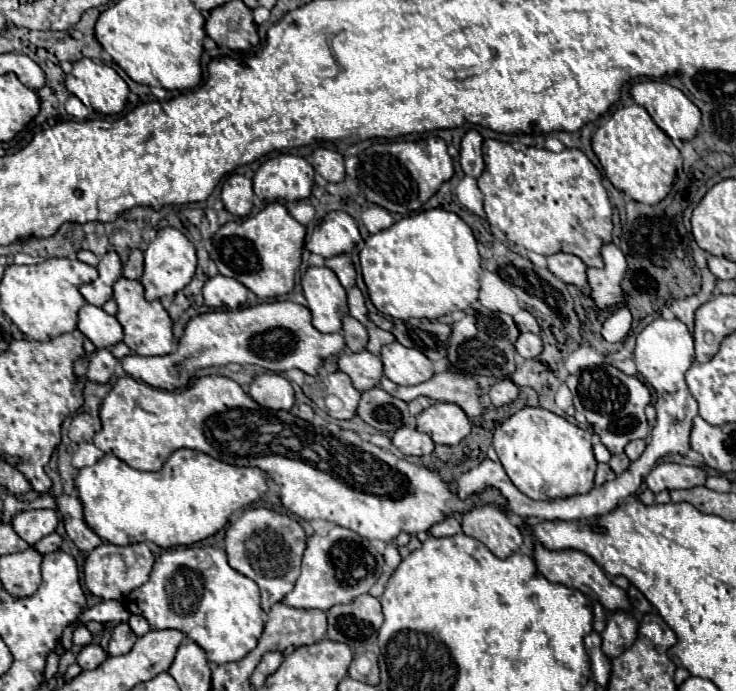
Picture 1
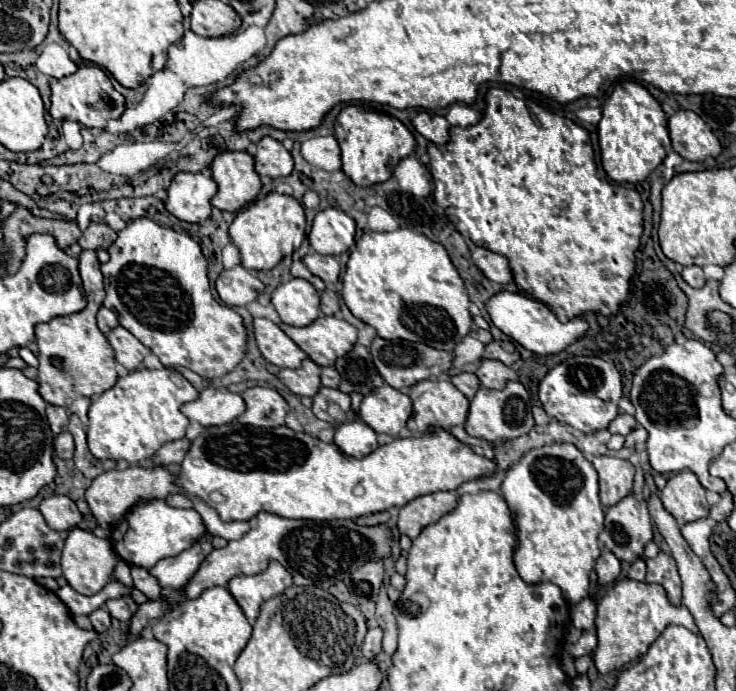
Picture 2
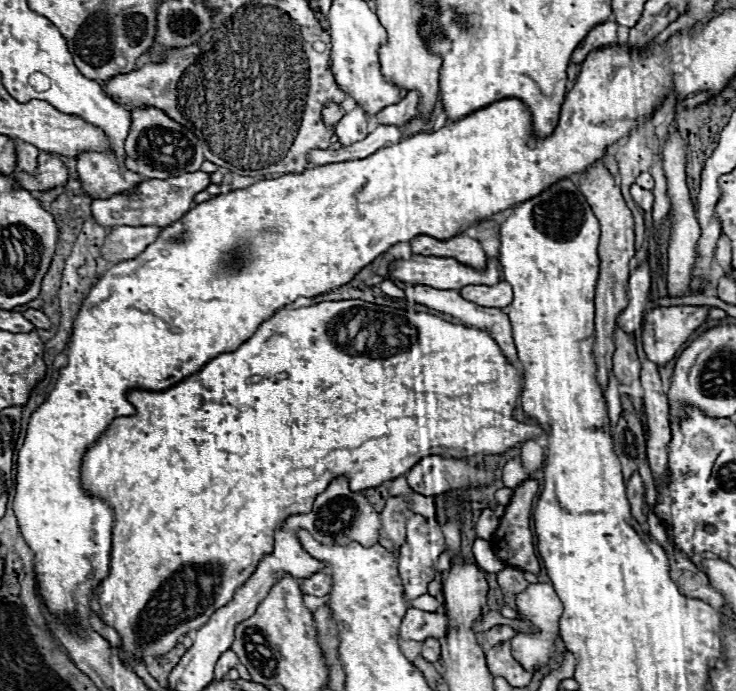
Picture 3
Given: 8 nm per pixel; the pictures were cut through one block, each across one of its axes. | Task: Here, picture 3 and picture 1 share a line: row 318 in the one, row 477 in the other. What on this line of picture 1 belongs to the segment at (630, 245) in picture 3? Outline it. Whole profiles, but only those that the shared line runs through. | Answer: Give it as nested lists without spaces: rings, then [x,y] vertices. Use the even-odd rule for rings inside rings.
[[[598,464],[598,470],[596,470],[596,486],[602,486],[604,482],[608,480],[614,480],[616,474],[610,470],[608,464]]]

